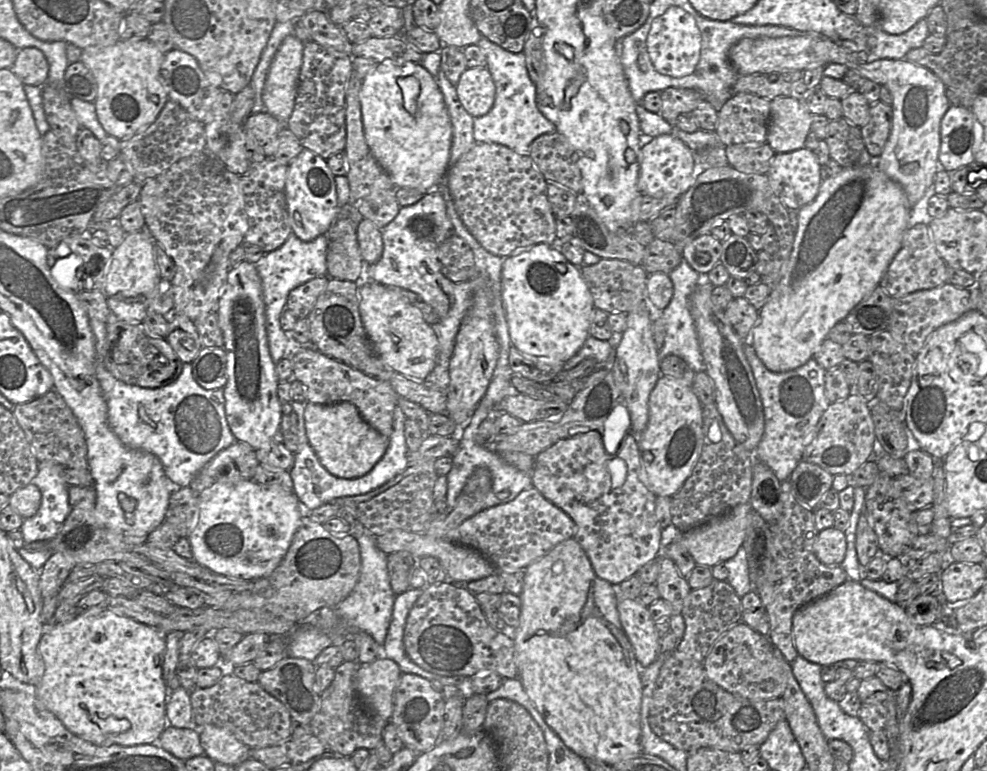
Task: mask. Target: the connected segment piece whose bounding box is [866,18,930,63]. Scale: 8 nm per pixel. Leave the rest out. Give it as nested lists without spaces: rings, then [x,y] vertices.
[[[927,18],[921,19],[902,34],[886,33],[879,23],[868,38],[869,56],[866,63],[879,59],[904,59],[910,50],[923,47],[929,34]]]

